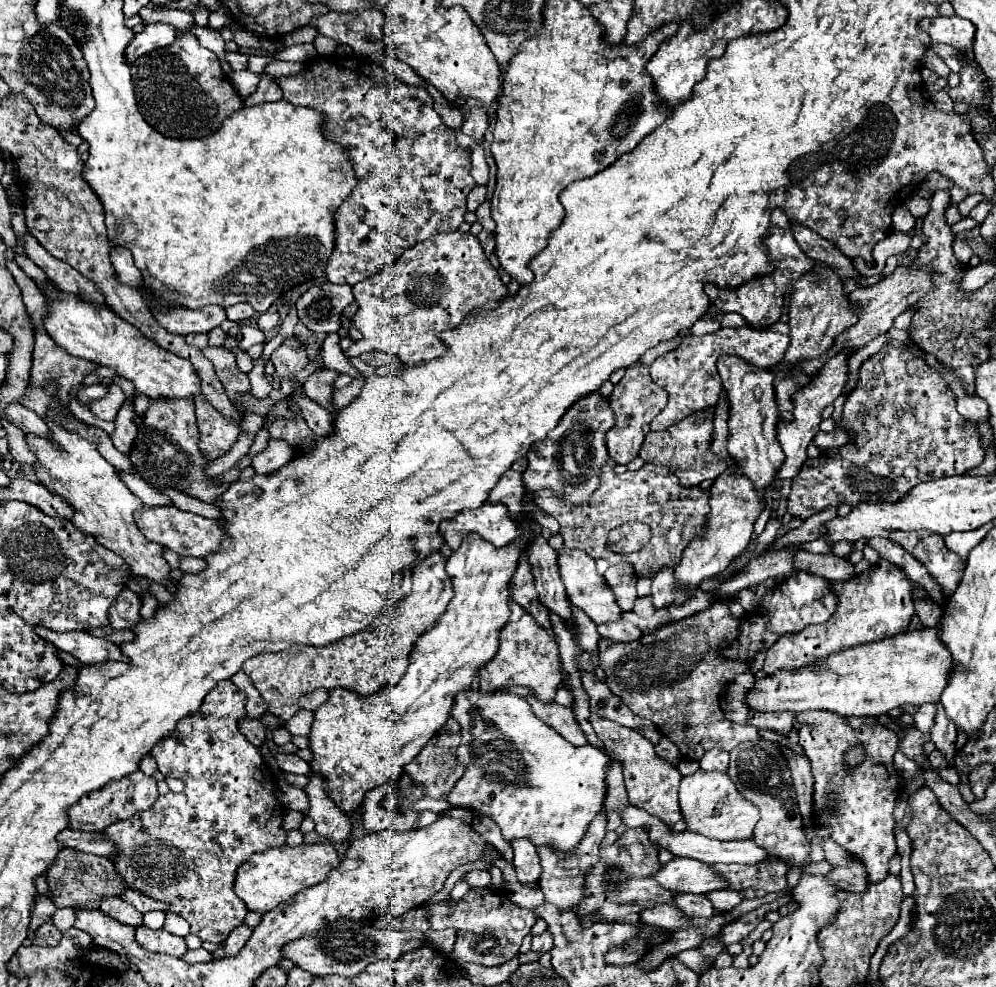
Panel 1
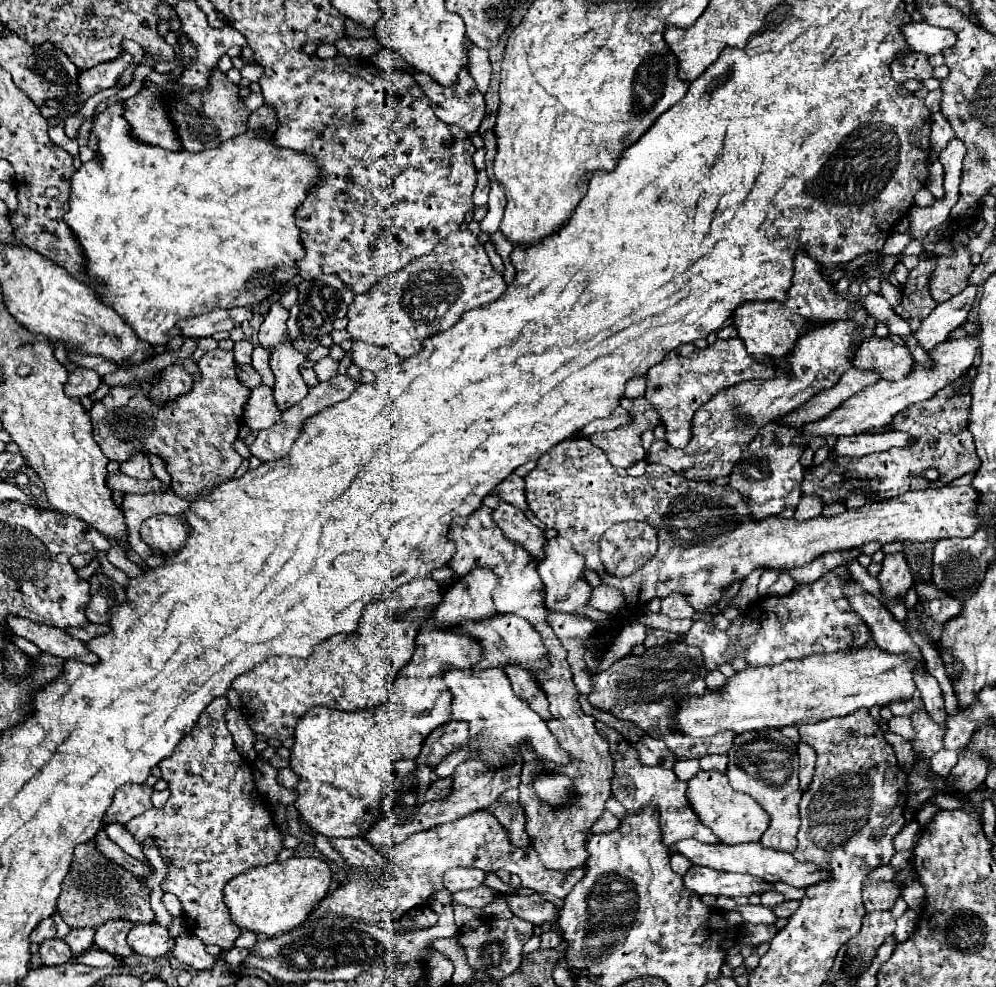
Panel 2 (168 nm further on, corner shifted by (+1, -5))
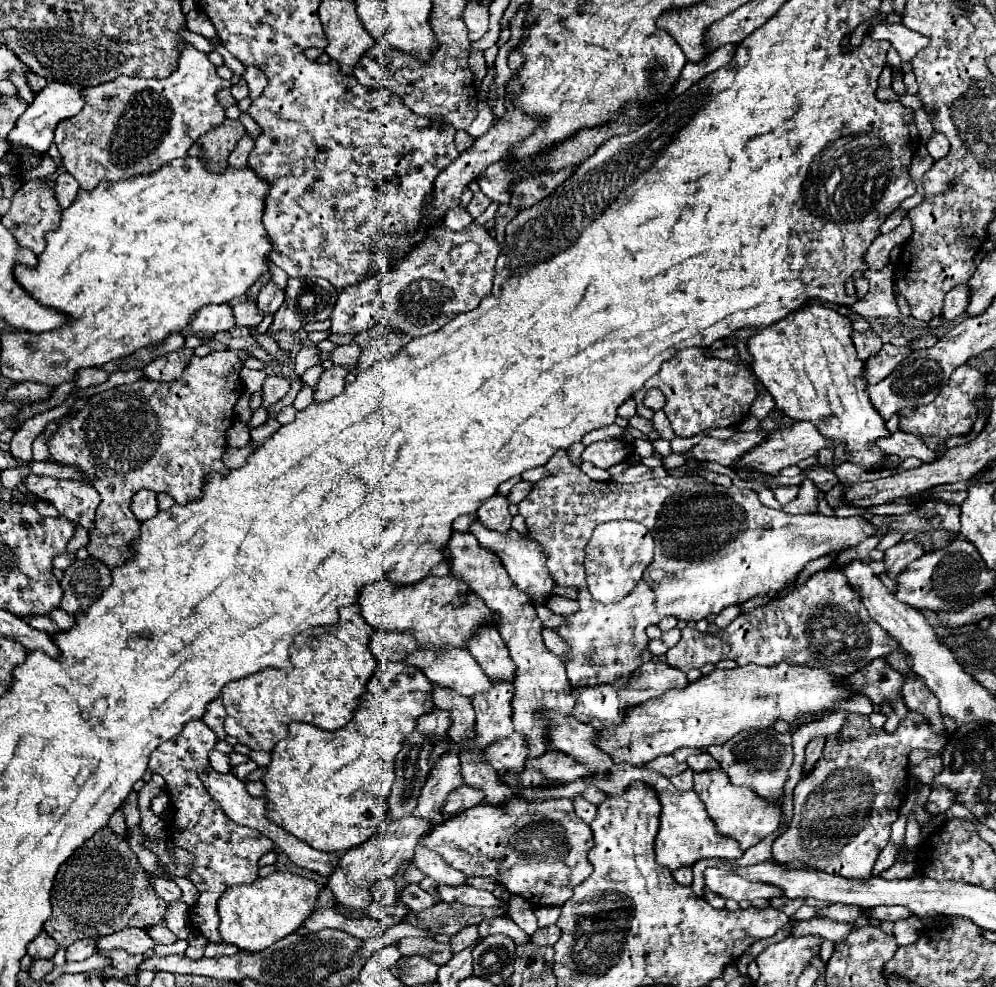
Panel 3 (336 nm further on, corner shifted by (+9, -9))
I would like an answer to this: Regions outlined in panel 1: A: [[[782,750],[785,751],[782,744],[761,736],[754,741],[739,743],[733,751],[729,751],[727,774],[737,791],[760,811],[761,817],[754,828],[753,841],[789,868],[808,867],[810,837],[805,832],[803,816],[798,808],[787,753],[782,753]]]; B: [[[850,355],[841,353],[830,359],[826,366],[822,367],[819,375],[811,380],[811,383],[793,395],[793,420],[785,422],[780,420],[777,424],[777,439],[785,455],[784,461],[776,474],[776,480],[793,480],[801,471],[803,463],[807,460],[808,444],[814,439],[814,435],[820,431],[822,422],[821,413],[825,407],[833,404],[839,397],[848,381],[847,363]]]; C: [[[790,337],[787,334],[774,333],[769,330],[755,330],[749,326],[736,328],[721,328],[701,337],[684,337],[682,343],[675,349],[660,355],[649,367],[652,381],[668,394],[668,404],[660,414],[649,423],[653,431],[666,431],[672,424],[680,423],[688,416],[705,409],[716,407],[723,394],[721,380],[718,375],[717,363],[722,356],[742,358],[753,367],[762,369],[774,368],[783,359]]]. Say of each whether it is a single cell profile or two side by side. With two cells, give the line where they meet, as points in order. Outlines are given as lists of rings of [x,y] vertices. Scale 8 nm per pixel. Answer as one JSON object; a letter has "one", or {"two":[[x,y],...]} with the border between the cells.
{"A":"one","B":"one","C":"one"}

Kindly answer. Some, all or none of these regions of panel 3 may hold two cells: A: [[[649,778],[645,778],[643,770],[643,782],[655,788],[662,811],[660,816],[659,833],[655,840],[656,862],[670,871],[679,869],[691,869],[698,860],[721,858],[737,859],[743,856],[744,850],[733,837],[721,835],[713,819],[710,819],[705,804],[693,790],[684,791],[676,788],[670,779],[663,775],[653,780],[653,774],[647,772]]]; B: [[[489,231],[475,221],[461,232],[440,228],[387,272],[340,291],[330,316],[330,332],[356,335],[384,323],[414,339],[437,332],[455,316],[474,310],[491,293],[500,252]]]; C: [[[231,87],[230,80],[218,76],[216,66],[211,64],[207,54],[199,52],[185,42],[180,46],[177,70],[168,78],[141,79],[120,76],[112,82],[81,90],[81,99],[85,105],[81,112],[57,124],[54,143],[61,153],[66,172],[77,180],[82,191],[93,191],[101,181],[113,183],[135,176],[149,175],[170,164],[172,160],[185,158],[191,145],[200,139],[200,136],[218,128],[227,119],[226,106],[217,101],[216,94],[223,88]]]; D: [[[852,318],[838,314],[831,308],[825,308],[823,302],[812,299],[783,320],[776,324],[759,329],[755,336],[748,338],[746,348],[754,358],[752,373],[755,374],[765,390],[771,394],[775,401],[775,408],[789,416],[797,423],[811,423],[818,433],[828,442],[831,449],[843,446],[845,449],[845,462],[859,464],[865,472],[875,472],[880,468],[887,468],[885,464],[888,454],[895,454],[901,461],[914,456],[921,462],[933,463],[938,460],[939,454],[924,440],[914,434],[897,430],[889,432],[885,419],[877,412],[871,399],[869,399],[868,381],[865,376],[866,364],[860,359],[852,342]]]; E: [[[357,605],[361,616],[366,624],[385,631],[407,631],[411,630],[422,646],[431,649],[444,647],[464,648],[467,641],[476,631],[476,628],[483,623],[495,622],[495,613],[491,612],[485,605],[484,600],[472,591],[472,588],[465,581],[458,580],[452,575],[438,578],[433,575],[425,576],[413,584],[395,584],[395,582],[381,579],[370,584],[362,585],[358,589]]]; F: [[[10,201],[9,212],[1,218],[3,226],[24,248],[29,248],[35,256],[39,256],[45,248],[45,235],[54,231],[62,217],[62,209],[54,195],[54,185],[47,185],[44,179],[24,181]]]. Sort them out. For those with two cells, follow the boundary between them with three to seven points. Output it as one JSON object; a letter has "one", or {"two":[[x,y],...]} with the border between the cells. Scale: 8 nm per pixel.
{"A":"one","B":"one","C":"one","D":{"two":[[891,434],[880,438],[875,443],[888,453]]},"E":"one","F":"one"}

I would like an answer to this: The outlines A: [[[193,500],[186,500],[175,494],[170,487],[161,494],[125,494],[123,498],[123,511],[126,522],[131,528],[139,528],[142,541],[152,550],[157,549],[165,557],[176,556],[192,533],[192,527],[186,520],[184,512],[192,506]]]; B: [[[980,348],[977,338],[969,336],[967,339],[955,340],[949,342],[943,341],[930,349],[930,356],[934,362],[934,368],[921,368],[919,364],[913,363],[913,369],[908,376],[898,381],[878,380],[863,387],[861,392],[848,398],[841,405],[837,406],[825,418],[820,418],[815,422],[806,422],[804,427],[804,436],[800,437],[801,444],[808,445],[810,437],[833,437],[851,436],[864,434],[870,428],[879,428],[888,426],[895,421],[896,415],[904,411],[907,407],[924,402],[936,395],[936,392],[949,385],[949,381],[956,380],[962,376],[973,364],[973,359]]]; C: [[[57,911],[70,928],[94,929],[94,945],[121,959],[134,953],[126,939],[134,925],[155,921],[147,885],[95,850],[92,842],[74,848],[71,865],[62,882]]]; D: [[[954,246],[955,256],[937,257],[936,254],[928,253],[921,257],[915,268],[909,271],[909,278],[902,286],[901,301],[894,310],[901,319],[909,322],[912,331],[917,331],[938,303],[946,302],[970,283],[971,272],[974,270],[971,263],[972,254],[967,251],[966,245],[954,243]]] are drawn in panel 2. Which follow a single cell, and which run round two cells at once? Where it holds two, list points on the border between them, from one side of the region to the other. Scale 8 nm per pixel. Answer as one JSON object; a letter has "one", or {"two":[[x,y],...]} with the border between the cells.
{"A":{"two":[[183,515],[153,514],[147,517],[141,525]]},"B":"one","C":{"two":[[134,924],[128,919],[116,917],[109,918],[93,928]]},"D":{"two":[[938,257],[928,281],[930,294],[937,303]]}}

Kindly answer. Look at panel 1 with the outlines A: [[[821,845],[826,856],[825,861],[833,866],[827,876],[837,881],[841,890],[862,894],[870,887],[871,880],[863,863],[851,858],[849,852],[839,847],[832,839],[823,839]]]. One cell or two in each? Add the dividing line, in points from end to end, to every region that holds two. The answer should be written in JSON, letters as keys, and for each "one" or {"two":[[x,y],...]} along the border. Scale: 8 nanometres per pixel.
{"A":"one"}

